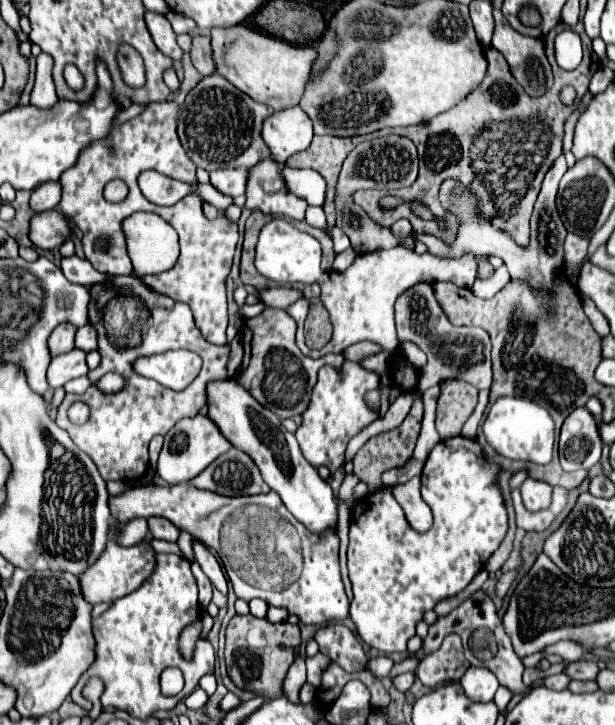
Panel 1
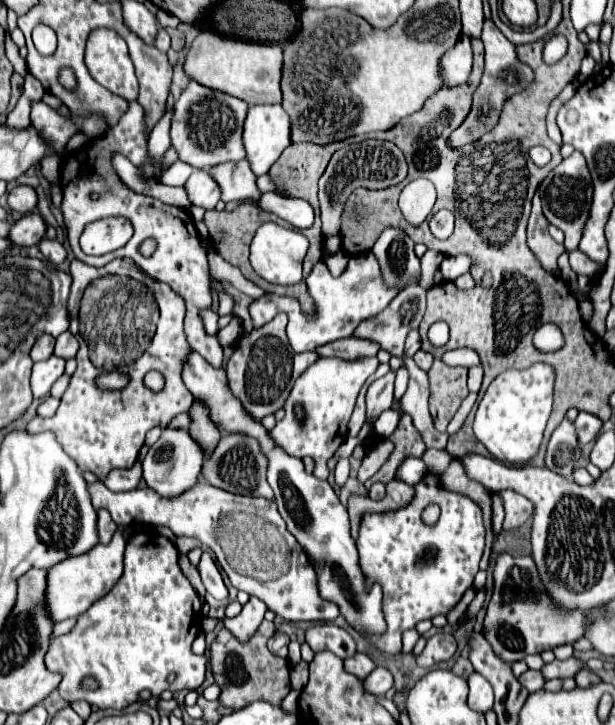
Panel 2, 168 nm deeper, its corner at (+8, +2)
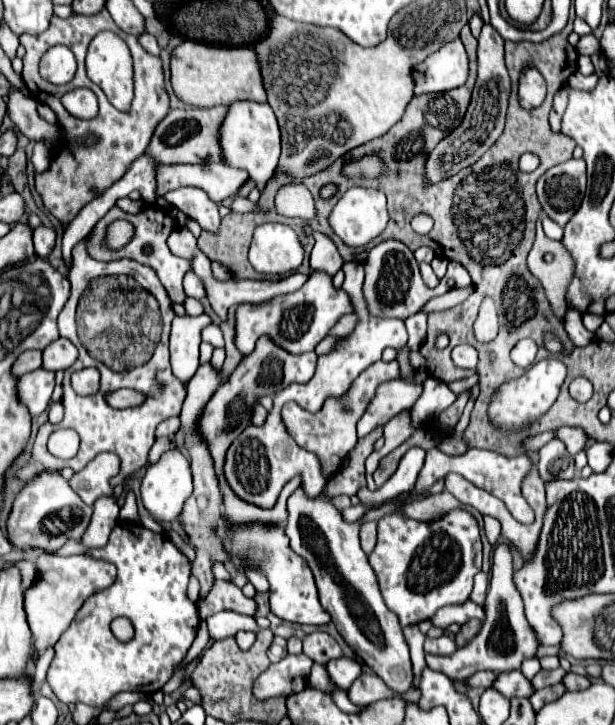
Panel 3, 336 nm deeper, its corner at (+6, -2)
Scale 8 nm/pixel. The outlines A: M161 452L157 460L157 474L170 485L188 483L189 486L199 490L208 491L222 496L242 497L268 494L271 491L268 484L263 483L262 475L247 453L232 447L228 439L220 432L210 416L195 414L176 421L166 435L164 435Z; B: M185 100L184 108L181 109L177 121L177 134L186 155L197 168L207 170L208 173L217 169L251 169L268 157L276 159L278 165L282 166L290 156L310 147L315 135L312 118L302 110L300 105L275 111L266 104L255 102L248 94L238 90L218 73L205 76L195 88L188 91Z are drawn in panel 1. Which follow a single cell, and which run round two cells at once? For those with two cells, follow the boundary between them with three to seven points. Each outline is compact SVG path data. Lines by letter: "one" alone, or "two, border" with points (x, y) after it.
A: two, border (233, 447), (220, 454), (187, 482)
B: two, border (275, 111), (261, 127), (261, 137), (264, 144), (270, 150), (271, 156)

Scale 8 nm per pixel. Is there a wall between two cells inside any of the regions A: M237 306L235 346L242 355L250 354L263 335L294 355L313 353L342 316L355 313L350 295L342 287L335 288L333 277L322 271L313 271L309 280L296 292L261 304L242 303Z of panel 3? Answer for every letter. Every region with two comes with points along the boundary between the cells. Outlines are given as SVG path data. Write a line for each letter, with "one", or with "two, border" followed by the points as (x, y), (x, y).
A: one

